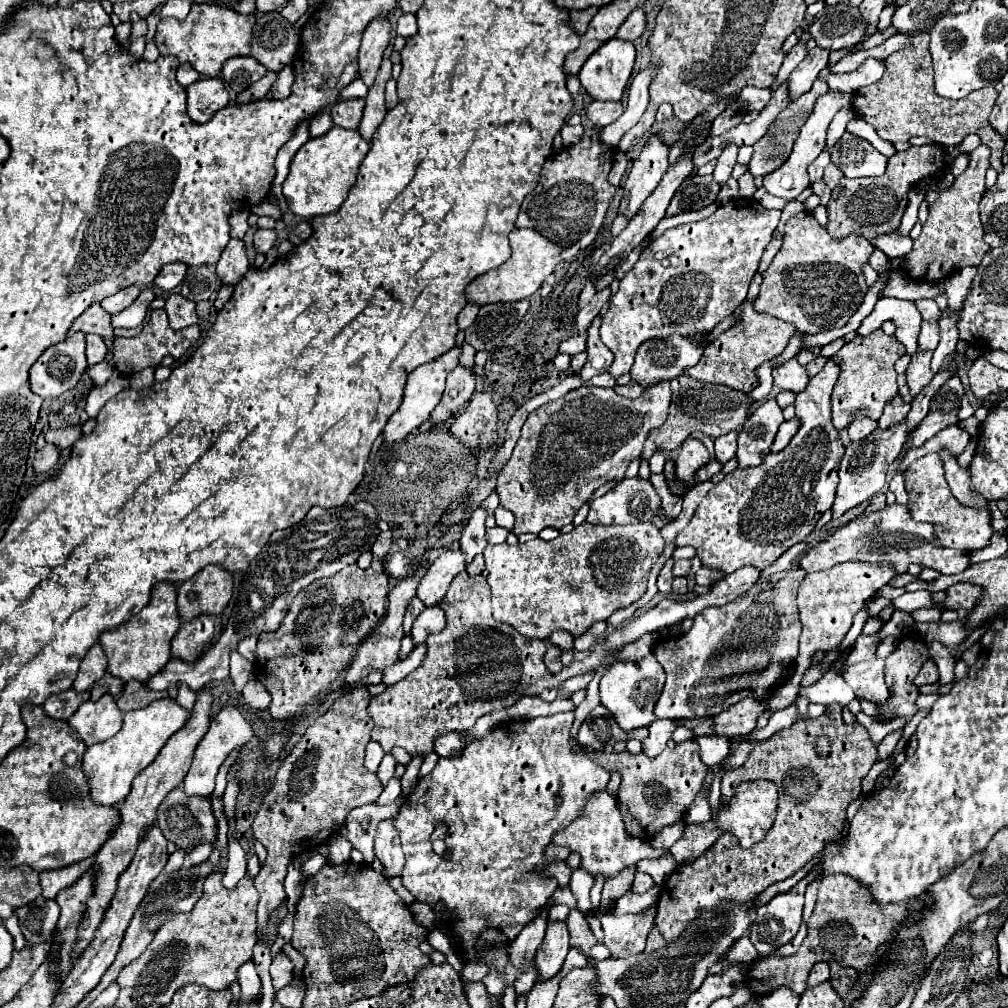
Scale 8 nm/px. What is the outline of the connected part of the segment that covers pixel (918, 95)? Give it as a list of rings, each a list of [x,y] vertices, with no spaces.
[[[914,31],[912,45],[908,49],[892,53],[886,59],[886,73],[882,75],[882,79],[870,87],[856,91],[852,107],[856,111],[862,111],[866,121],[876,129],[876,133],[890,143],[910,141],[912,137],[928,137],[946,147],[954,147],[963,141],[967,133],[978,133],[982,143],[992,149],[990,165],[1000,173],[1004,167],[1000,161],[1004,139],[988,125],[990,109],[998,97],[994,85],[974,91],[972,95],[958,101],[936,95],[928,43],[930,35],[926,31]]]

